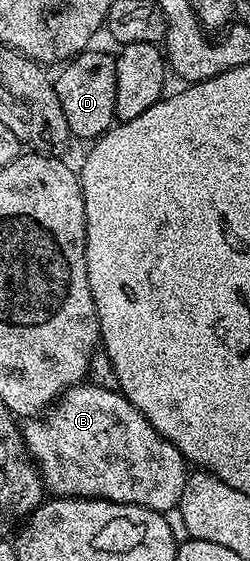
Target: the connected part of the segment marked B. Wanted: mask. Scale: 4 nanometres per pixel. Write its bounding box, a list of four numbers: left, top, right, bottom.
[21,382,188,514]

